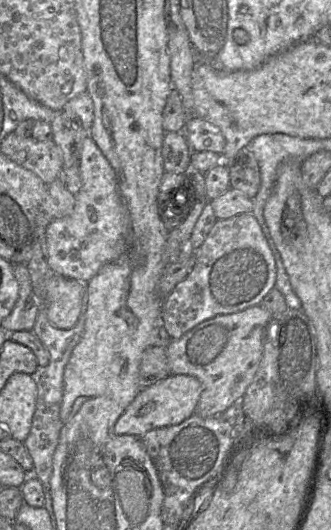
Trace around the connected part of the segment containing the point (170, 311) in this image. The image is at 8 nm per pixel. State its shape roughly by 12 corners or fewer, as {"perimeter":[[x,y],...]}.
{"perimeter":[[251,213],[217,220],[162,304],[171,340],[258,305],[275,259]]}

